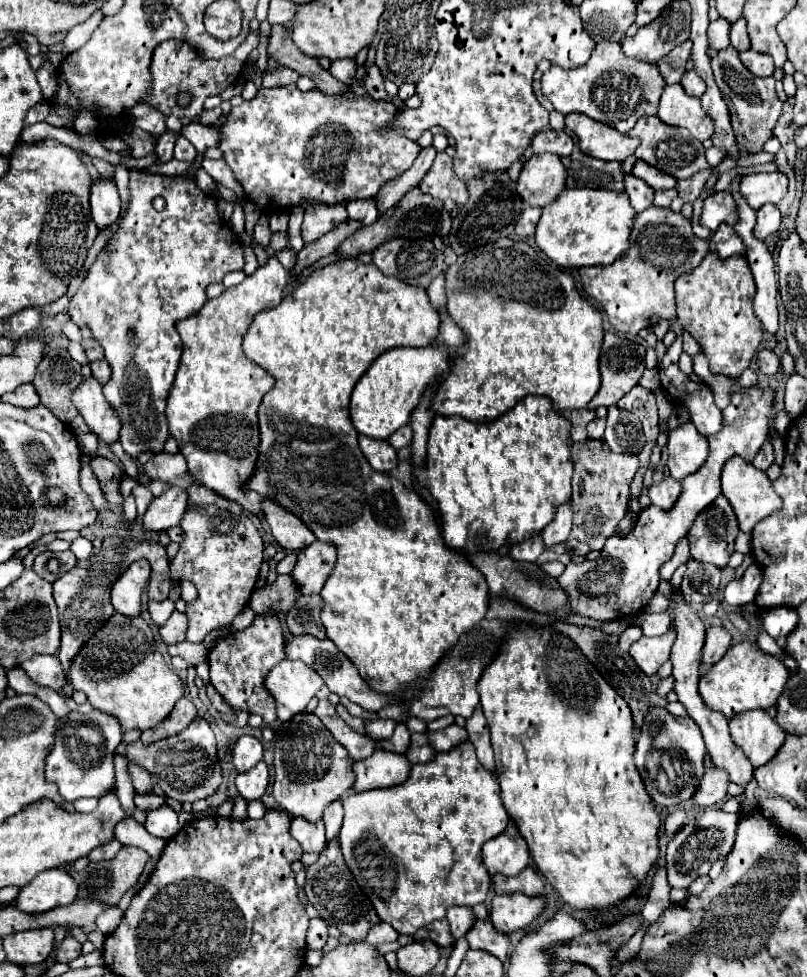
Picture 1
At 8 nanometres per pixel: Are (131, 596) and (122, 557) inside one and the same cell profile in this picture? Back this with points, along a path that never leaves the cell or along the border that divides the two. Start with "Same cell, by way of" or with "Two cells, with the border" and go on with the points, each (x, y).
Two cells, with the border (115, 612), (110, 601), (113, 584), (116, 584), (121, 574), (133, 562), (142, 559), (149, 561), (152, 570), (148, 586), (145, 590)

